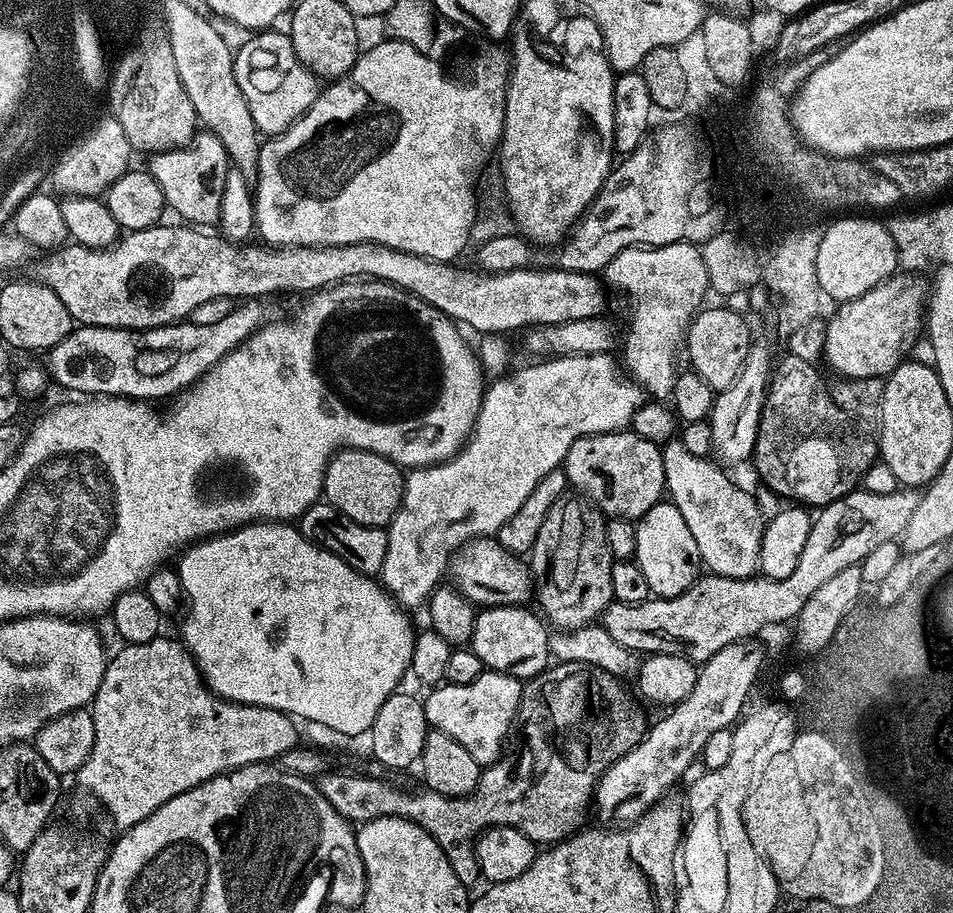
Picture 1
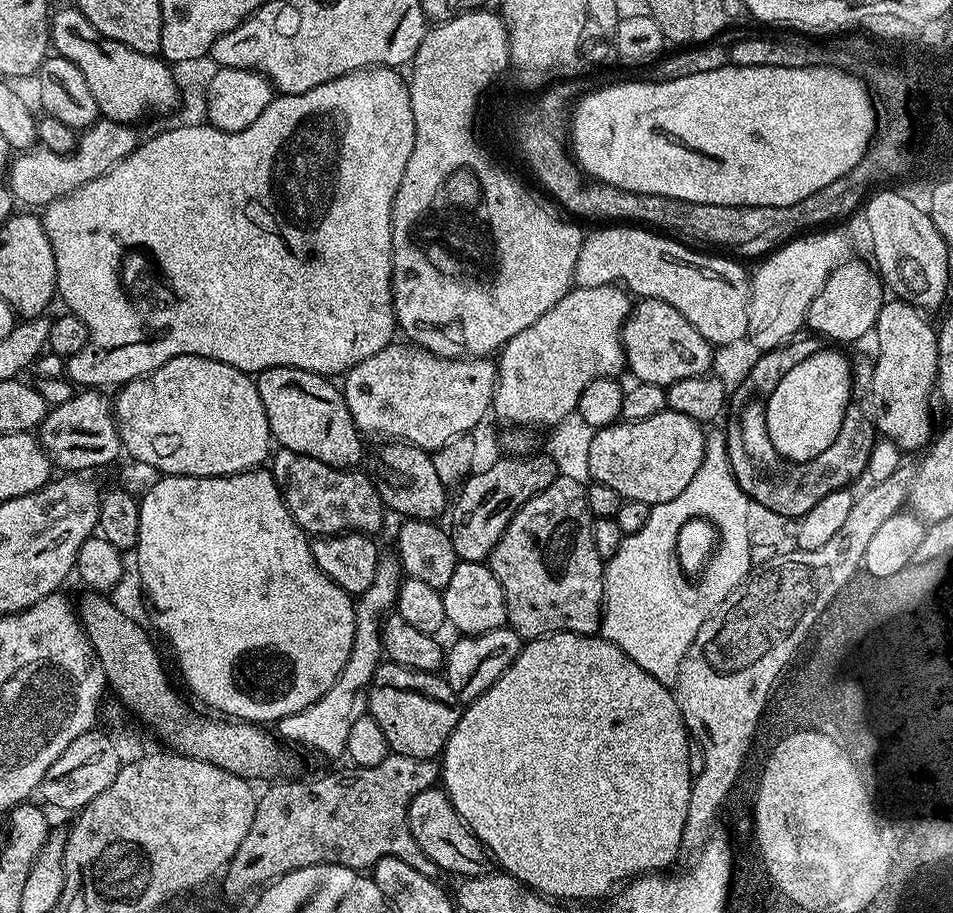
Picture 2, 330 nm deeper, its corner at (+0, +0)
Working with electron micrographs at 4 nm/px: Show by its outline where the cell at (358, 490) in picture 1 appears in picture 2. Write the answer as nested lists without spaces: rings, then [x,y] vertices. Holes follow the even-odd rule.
[[[268,368],[255,377],[258,398],[262,398],[262,406],[266,410],[268,425],[272,431],[273,441],[280,448],[296,452],[300,456],[318,458],[318,462],[326,462],[326,466],[335,468],[356,468],[364,456],[362,433],[356,428],[354,418],[344,401],[343,391],[336,388],[331,379],[319,376],[310,370],[297,368]]]

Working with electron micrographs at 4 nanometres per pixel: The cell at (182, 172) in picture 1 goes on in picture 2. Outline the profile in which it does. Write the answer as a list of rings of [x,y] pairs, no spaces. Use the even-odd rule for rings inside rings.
[[[79,7],[60,8],[50,16],[50,44],[55,55],[66,58],[82,70],[94,102],[98,102],[100,116],[119,124],[135,125],[147,112],[168,112],[181,103],[172,68],[159,55],[142,54],[106,38],[80,12]]]

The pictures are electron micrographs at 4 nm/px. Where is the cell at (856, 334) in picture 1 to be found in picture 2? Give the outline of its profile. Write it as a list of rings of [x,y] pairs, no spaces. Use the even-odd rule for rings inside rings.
[[[827,350],[806,357],[804,362],[787,371],[770,398],[773,401],[767,410],[766,427],[772,428],[772,440],[776,440],[776,448],[780,448],[780,452],[788,452],[788,456],[796,456],[796,460],[813,456],[842,431],[840,419],[847,414],[848,403],[853,403],[849,357]]]

